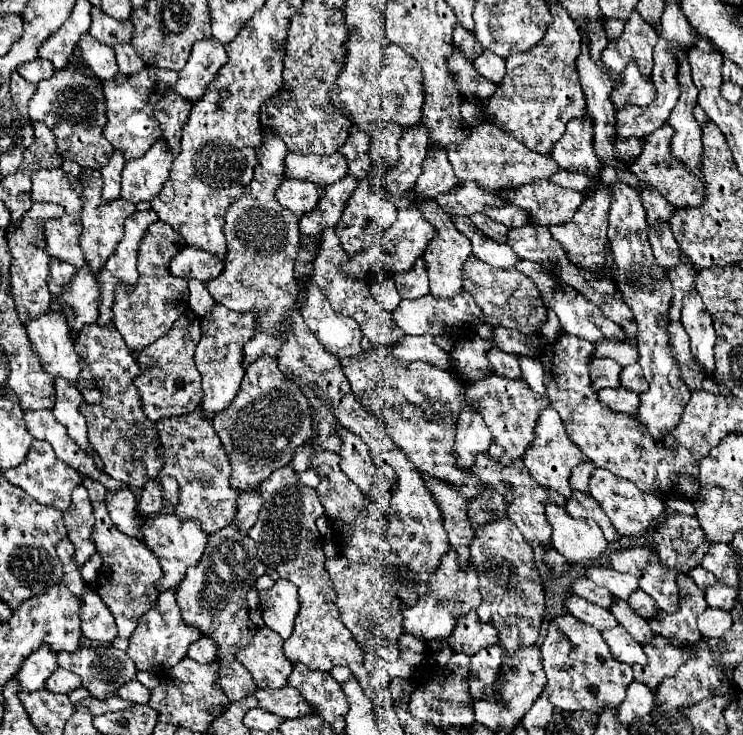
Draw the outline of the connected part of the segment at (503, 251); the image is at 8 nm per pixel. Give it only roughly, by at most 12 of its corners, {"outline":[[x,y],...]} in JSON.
{"outline":[[451,217],[473,243],[479,259],[493,267],[521,261],[507,243],[479,231],[469,217]]}

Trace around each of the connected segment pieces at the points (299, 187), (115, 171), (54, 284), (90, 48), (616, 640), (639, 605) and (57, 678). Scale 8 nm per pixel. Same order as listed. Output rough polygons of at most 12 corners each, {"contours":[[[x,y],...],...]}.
{"contours":[[[283,181],[277,201],[303,215],[321,197],[309,181]],[[115,149],[103,175],[103,201],[121,193],[125,157]],[[51,261],[47,283],[53,299],[73,281],[77,269]],[[83,33],[77,43],[85,63],[101,79],[117,75],[115,53]],[[621,629],[601,635],[617,661],[647,663],[643,647]],[[641,589],[631,593],[627,603],[639,617],[655,611],[655,601]],[[61,667],[45,683],[53,693],[71,693],[81,677]]]}

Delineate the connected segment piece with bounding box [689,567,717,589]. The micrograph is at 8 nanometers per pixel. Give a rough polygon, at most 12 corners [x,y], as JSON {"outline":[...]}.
{"outline":[[695,567],[689,577],[699,589],[717,581],[709,571]]}

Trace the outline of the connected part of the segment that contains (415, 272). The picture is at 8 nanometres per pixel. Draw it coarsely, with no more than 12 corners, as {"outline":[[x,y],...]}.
{"outline":[[419,257],[409,271],[393,275],[403,299],[429,293],[425,259]]}

